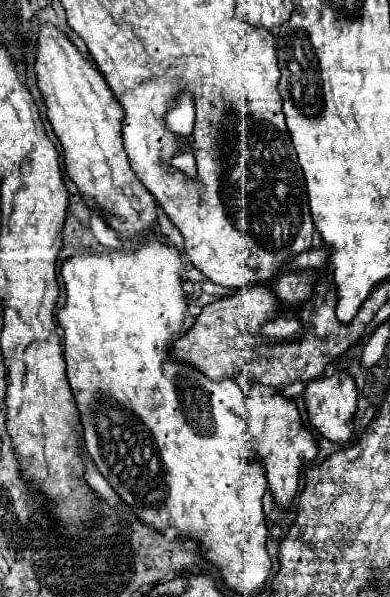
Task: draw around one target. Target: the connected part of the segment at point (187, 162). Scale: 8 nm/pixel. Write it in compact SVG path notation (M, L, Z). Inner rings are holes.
M187 150L185 154L181 154L181 156L175 156L175 158L171 160L171 164L173 164L173 168L181 170L183 174L195 178L195 158L193 158L193 154L191 154L189 150Z

